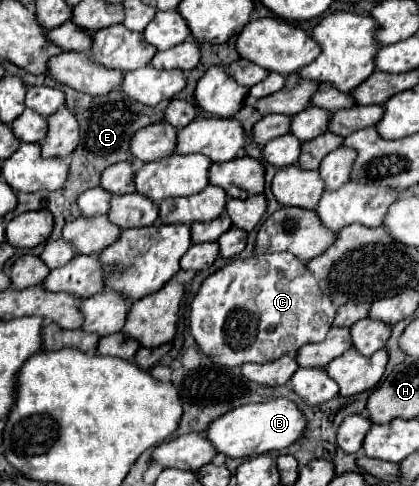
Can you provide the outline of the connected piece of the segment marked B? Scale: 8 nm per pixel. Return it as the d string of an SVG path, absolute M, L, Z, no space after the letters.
M274 399L268 403L242 405L238 409L232 409L230 413L224 413L222 417L214 419L208 425L204 435L214 445L216 453L222 453L222 455L234 459L234 457L262 455L262 453L268 453L272 449L284 449L302 437L304 425L306 425L306 421L292 401Z

